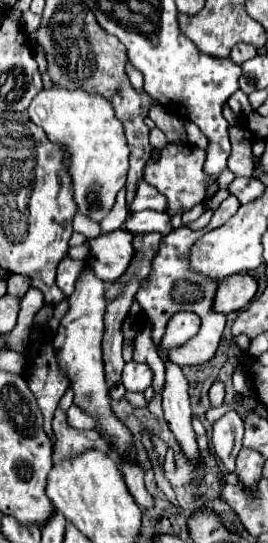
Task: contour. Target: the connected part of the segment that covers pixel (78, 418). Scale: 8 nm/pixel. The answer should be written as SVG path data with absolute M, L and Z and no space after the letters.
M72 405L67 411L67 421L70 426L77 429L87 429L88 427L97 426L97 418L90 416L82 409L75 405Z

